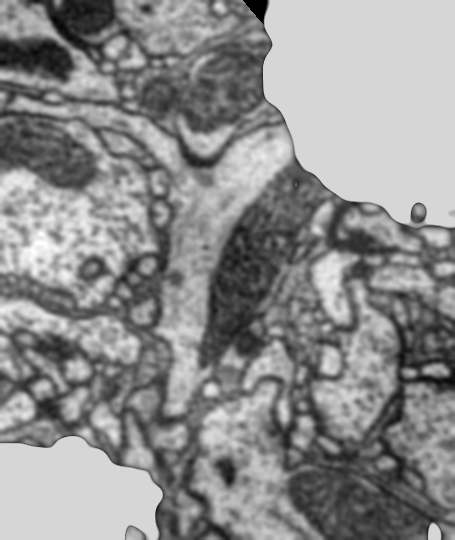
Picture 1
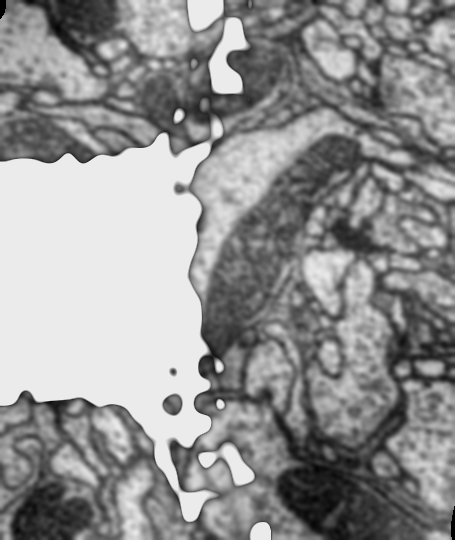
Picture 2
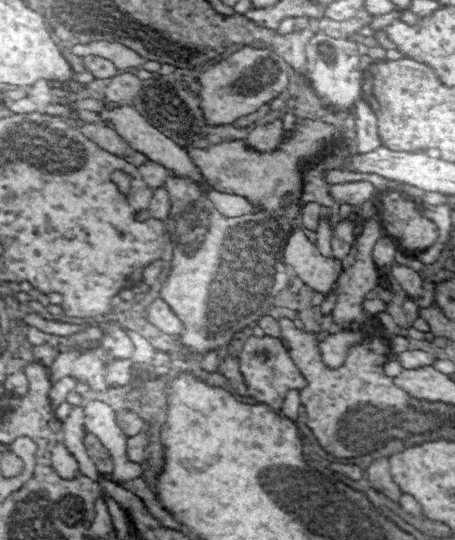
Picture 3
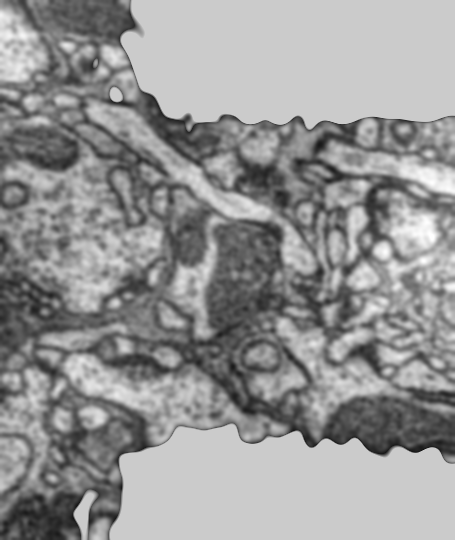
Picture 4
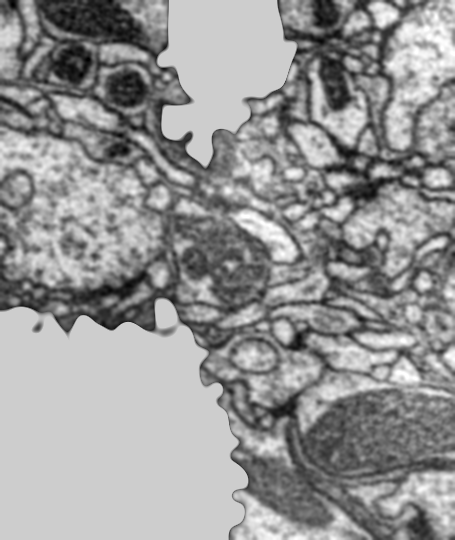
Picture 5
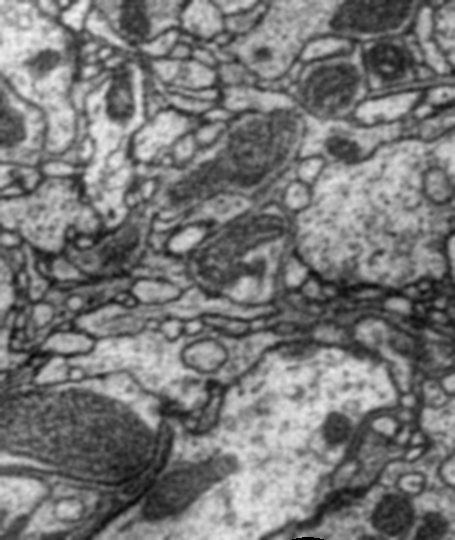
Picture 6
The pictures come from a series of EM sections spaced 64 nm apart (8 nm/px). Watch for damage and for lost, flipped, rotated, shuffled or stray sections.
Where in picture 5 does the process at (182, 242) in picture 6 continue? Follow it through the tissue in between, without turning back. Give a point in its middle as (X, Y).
(282, 248)

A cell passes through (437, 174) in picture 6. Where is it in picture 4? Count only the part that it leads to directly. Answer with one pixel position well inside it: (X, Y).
(14, 195)

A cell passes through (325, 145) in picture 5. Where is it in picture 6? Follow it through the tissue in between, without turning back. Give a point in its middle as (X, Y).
(169, 124)

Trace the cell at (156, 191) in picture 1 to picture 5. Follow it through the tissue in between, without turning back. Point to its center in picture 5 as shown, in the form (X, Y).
(145, 168)

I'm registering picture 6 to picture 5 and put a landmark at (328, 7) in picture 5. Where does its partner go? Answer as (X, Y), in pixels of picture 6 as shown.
(126, 7)

